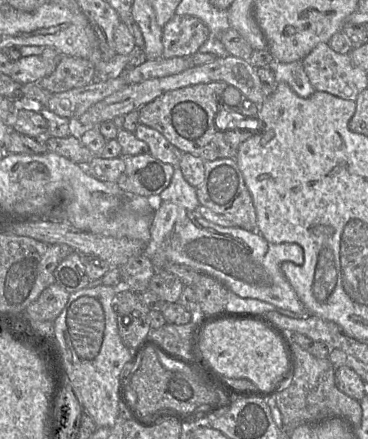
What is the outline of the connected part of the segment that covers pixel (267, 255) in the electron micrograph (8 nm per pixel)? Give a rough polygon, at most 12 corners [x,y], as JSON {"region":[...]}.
{"region":[[192,214],[168,262],[222,279],[241,298],[310,315],[281,271],[297,243]]}

